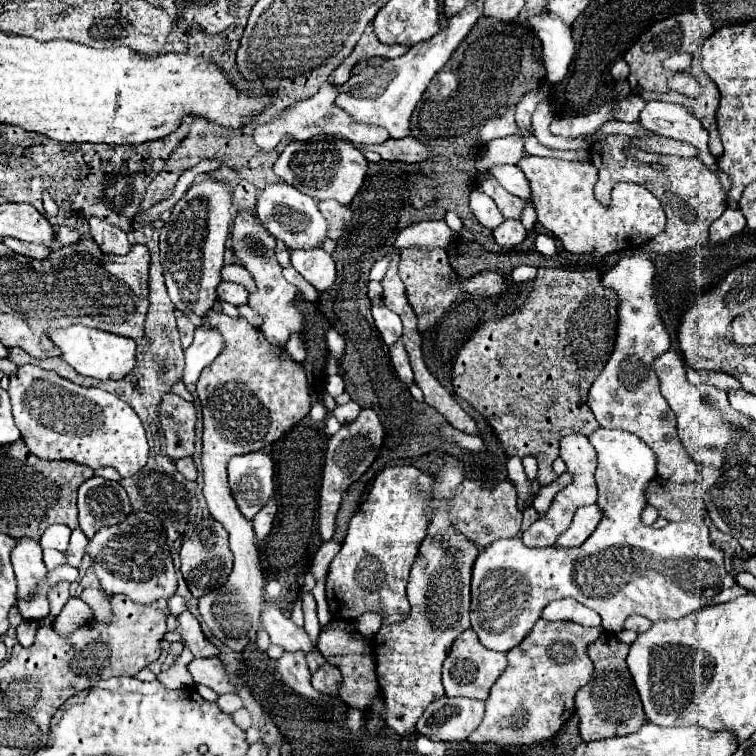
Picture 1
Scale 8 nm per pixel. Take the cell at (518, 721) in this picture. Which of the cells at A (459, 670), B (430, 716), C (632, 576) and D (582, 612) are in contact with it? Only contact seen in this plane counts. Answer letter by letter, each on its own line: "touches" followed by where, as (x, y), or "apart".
A: touches (498, 676)
B: touches (481, 720)
C: touches (524, 636)
D: touches (569, 621)

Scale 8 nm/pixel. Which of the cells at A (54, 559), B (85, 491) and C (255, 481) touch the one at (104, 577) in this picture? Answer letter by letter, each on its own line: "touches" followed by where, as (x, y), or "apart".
A: apart
B: touches (110, 525)
C: apart

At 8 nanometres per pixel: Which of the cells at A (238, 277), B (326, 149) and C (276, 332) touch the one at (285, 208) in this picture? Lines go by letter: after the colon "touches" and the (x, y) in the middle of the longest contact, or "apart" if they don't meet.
A: apart
B: touches (299, 190)
C: touches (265, 227)

